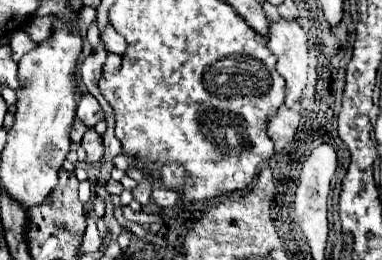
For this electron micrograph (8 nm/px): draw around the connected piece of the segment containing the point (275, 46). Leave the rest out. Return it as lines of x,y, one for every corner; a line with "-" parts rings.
280,19
270,23
268,49
278,57
276,69
286,81
286,105
294,105
306,85
310,71
308,37
302,33
298,21

